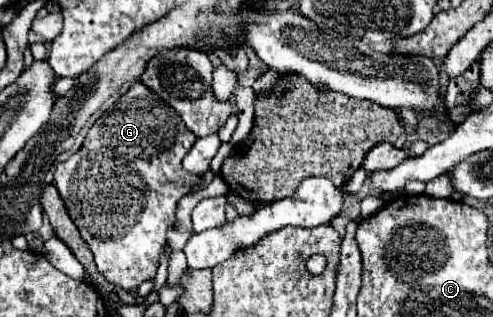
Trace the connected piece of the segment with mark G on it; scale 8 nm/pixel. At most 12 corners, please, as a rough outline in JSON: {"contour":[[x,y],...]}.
{"contour":[[141,82],[57,166],[107,282],[159,266],[197,136]]}

